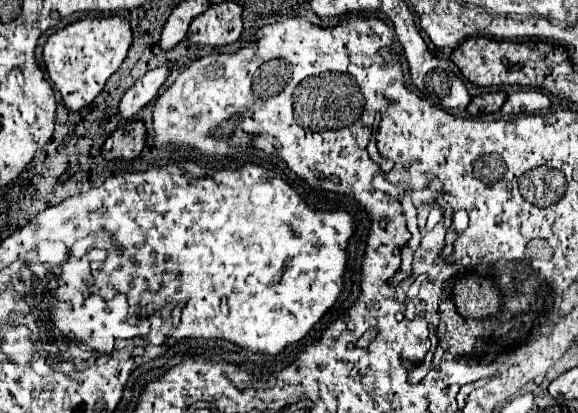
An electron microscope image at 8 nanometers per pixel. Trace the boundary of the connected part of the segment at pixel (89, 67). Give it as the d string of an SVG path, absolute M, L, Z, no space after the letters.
M101 17L101 19L81 19L65 29L55 31L43 45L43 63L59 89L63 105L69 111L79 111L89 105L103 89L105 81L119 69L127 49L131 45L129 23L121 17Z

